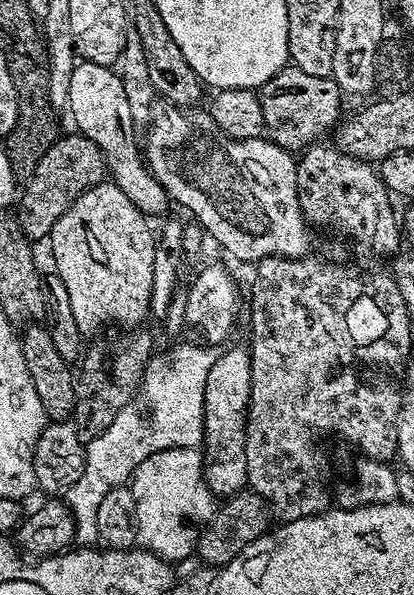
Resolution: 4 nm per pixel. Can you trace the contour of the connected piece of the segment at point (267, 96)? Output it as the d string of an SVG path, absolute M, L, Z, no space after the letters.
M294 66L282 68L269 83L263 85L259 96L266 139L282 148L295 150L315 130L336 123L339 99L341 93L330 76L305 74L305 70Z

